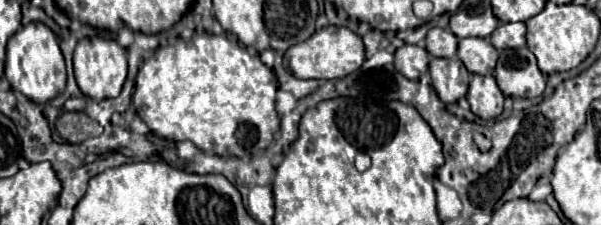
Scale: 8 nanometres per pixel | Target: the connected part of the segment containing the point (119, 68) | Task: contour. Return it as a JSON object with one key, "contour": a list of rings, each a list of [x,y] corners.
{"contour":[[[99,35],[81,39],[75,47],[73,65],[75,65],[75,79],[83,95],[91,99],[107,99],[117,97],[121,93],[121,87],[127,77],[127,55],[125,49],[115,39],[105,39]]]}

